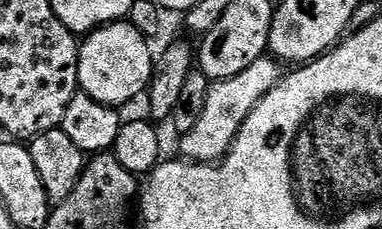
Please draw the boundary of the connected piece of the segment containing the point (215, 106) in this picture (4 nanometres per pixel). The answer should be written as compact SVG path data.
M264 56L253 60L245 72L237 72L232 78L221 78L212 81L209 88L209 96L205 100L205 112L201 112L201 120L193 132L182 135L178 140L179 150L184 159L192 162L217 162L227 149L233 144L241 124L257 108L257 104L266 96L269 91L279 82L281 77L280 63L270 56Z

